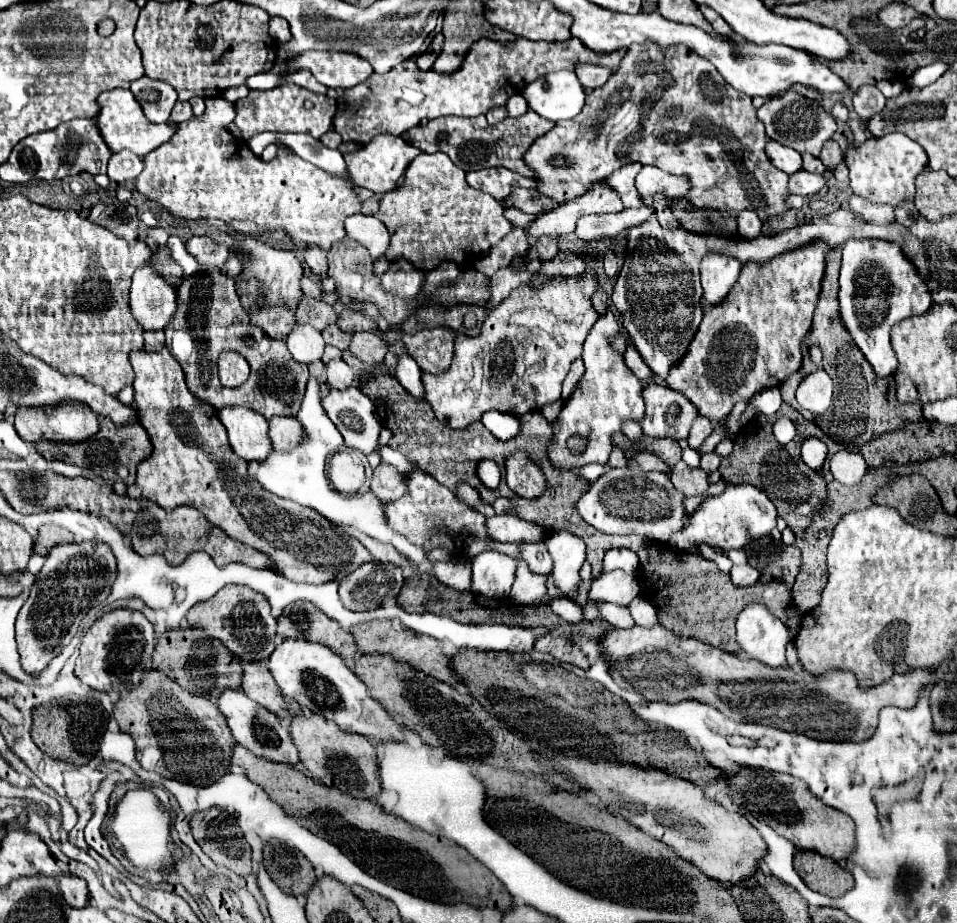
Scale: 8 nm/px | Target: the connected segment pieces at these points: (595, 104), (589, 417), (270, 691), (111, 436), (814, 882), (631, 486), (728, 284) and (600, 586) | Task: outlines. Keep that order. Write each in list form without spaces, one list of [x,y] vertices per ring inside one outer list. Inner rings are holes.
[[[656,44],[630,46],[620,62],[620,68],[608,78],[602,88],[586,94],[582,112],[572,120],[556,122],[544,136],[536,138],[524,154],[524,164],[534,172],[534,178],[562,178],[564,202],[586,194],[596,182],[610,176],[618,168],[639,161],[643,166],[658,166],[670,174],[686,174],[692,180],[688,200],[700,208],[716,208],[722,212],[754,210],[760,220],[786,212],[782,200],[788,192],[788,176],[766,160],[766,132],[756,116],[752,98],[736,92],[718,70],[698,54],[678,46],[660,50]]]
[[[606,310],[594,328],[590,330],[586,342],[584,342],[584,352],[582,360],[586,366],[584,376],[580,378],[576,390],[572,396],[566,400],[562,412],[558,414],[558,420],[552,424],[552,440],[546,446],[546,456],[550,464],[558,470],[572,470],[576,466],[584,464],[608,464],[610,452],[614,450],[612,444],[612,434],[622,430],[622,424],[632,420],[632,422],[642,422],[644,418],[644,396],[642,396],[642,382],[634,376],[634,372],[624,364],[624,354],[614,350],[610,338],[618,336],[620,332],[620,322],[616,320],[612,310]],[[570,434],[580,434],[586,436],[588,444],[584,452],[572,454],[566,446],[566,440]]]
[[[244,662],[244,672],[242,672],[242,692],[252,698],[254,702],[262,704],[276,716],[288,716],[292,712],[294,702],[286,700],[278,686],[274,682],[268,684],[268,680],[274,680],[266,668],[266,662]]]
[[[102,418],[100,420],[100,430],[98,434],[94,434],[92,438],[84,440],[84,442],[76,442],[76,444],[68,444],[68,442],[38,442],[36,444],[38,452],[52,460],[64,460],[64,462],[70,462],[70,464],[76,464],[76,466],[82,466],[82,468],[90,468],[94,474],[106,478],[106,480],[112,480],[112,482],[126,482],[126,484],[134,484],[134,478],[136,478],[136,466],[146,460],[152,452],[152,444],[150,444],[150,438],[146,434],[146,430],[142,428],[142,424],[126,424],[126,426],[116,426],[112,420],[106,420]],[[122,464],[128,468],[128,474],[126,478],[120,478],[116,474],[116,466]]]
[[[796,850],[794,868],[806,886],[832,898],[846,894],[854,886],[854,878],[842,864],[812,850]]]
[[[610,468],[580,496],[578,514],[604,534],[640,534],[666,542],[670,534],[684,526],[686,514],[682,498],[670,478],[662,472],[642,472],[640,468]]]
[[[706,252],[706,256],[700,262],[700,274],[702,274],[702,288],[704,288],[704,300],[708,304],[718,304],[726,298],[734,282],[738,280],[742,270],[742,262],[736,256],[720,254],[720,252]]]
[[[616,570],[616,572],[610,572],[610,574],[602,574],[602,578],[598,578],[592,584],[588,598],[628,606],[638,596],[638,592],[640,590],[638,590],[636,578]]]

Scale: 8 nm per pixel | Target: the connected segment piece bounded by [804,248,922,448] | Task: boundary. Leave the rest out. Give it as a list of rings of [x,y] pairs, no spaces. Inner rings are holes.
[[[834,248],[830,256],[826,256],[826,276],[820,292],[820,300],[814,312],[812,330],[804,340],[804,348],[818,346],[822,350],[822,368],[834,380],[834,400],[832,406],[820,414],[812,416],[812,420],[822,428],[822,432],[834,442],[844,444],[846,448],[860,448],[866,442],[908,426],[908,422],[920,422],[922,416],[910,418],[910,414],[918,414],[916,406],[900,406],[894,400],[894,380],[878,378],[858,346],[850,340],[848,332],[842,328],[838,316],[838,270],[840,270],[840,248]],[[892,384],[892,388],[890,388]]]

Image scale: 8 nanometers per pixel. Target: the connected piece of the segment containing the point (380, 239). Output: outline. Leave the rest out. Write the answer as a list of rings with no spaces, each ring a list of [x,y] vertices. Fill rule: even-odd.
[[[362,212],[352,214],[346,220],[346,236],[368,248],[372,258],[384,256],[388,248],[388,230],[376,216],[366,216]]]

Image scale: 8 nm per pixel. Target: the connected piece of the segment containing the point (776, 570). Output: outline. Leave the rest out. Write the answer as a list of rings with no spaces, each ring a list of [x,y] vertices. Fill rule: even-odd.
[[[764,536],[762,540],[754,540],[754,544],[748,544],[746,554],[748,564],[752,568],[758,568],[762,576],[782,580],[788,586],[794,584],[794,578],[800,572],[802,556],[796,544],[788,546],[784,542],[772,540],[770,536]]]

